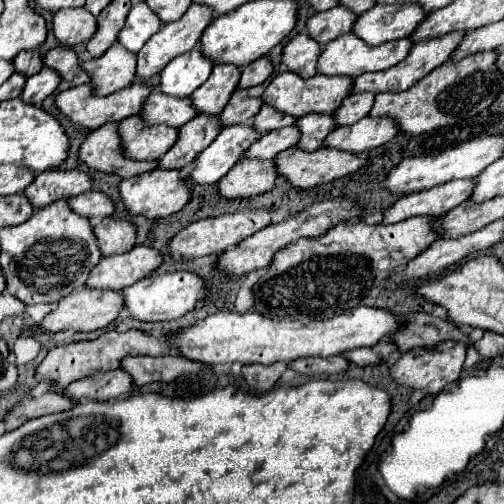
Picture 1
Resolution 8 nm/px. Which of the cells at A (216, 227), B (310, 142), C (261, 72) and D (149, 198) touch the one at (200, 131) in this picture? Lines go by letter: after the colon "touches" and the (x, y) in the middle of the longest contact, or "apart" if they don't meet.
A: apart
B: apart
C: apart
D: touches (167, 169)

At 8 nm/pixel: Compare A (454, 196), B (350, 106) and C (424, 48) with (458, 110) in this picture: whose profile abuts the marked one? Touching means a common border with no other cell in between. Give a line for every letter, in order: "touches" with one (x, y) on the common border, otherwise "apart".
A: apart
B: touches (372, 105)
C: touches (413, 84)

